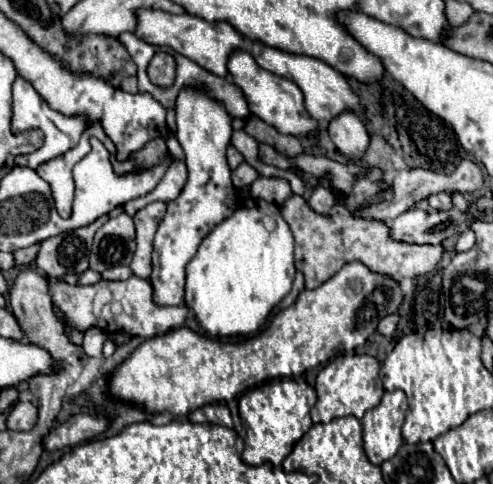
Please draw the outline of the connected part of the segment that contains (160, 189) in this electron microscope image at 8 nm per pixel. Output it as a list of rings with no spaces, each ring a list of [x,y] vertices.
[[[176,158],[170,164],[170,168],[164,174],[164,178],[158,182],[158,186],[152,192],[148,192],[148,194],[144,194],[144,196],[140,196],[140,198],[130,200],[128,204],[124,204],[124,210],[126,210],[126,214],[134,216],[140,208],[144,208],[150,202],[156,202],[156,200],[170,202],[170,200],[174,200],[180,194],[180,190],[184,188],[184,184],[186,184],[186,164]]]

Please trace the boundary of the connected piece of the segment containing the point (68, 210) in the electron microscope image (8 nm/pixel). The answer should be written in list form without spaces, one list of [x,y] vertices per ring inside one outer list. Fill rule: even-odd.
[[[92,122],[84,134],[78,146],[74,146],[72,150],[64,152],[64,156],[56,156],[44,164],[40,164],[40,168],[36,168],[38,176],[42,176],[50,186],[52,186],[52,196],[56,202],[56,210],[62,218],[68,218],[72,214],[72,198],[74,198],[74,180],[72,180],[72,168],[76,162],[80,162],[88,152],[90,152],[90,136],[96,136],[100,142],[104,142],[104,146],[108,148],[110,156],[112,156],[112,164],[116,174],[126,174],[126,172],[134,172],[138,170],[138,164],[134,158],[128,158],[124,162],[116,160],[116,148],[112,144],[112,140],[106,136],[104,128],[100,122]]]

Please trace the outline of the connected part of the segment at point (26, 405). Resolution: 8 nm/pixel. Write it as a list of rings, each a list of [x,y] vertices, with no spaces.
[[[20,400],[12,406],[8,414],[8,430],[30,430],[36,424],[38,412],[32,402]]]

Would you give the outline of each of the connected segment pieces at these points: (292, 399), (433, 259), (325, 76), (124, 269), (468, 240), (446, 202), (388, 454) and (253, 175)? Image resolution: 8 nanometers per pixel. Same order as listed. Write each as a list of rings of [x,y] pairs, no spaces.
[[[302,378],[272,380],[242,394],[238,400],[240,418],[246,429],[242,460],[252,466],[260,466],[264,462],[280,466],[282,460],[292,452],[300,436],[310,430],[310,410],[316,401],[314,387]]]
[[[290,196],[284,200],[284,204],[280,204],[280,210],[294,232],[296,270],[304,274],[306,288],[318,288],[320,284],[330,280],[344,264],[354,260],[364,262],[374,272],[386,274],[394,280],[402,280],[432,272],[442,258],[442,246],[418,246],[392,240],[388,224],[380,224],[380,220],[354,216],[346,206],[340,204],[336,204],[330,210],[330,214],[318,214],[308,208],[302,196]]]
[[[252,42],[250,46],[250,54],[254,56],[254,60],[268,72],[272,74],[278,74],[278,76],[284,76],[292,82],[298,84],[298,88],[304,92],[304,102],[306,102],[306,110],[318,120],[320,124],[320,132],[326,130],[328,122],[332,118],[336,118],[340,112],[344,110],[352,110],[356,114],[360,114],[360,104],[358,104],[358,96],[352,92],[350,84],[346,82],[346,78],[334,70],[332,66],[328,66],[326,62],[318,60],[318,58],[312,58],[312,56],[306,56],[306,54],[290,54],[290,52],[284,52],[284,50],[278,50],[278,48],[272,48],[264,42]]]
[[[114,266],[114,268],[108,268],[102,272],[104,280],[126,280],[130,276],[132,276],[130,266]]]
[[[466,230],[460,238],[458,238],[458,244],[456,244],[456,250],[458,252],[466,252],[466,250],[470,250],[472,246],[476,244],[476,238],[474,238],[474,232],[472,230]]]
[[[440,192],[440,194],[430,194],[426,198],[426,202],[436,208],[436,210],[448,210],[450,208],[450,196],[446,192]]]
[[[402,390],[386,392],[382,402],[364,414],[362,432],[364,432],[364,450],[372,464],[382,464],[396,456],[402,446],[400,428],[408,412],[408,400]]]
[[[242,162],[236,170],[232,170],[232,182],[234,182],[234,186],[238,190],[244,188],[244,186],[250,186],[256,178],[258,178],[258,172],[250,164],[246,164],[246,162]]]

